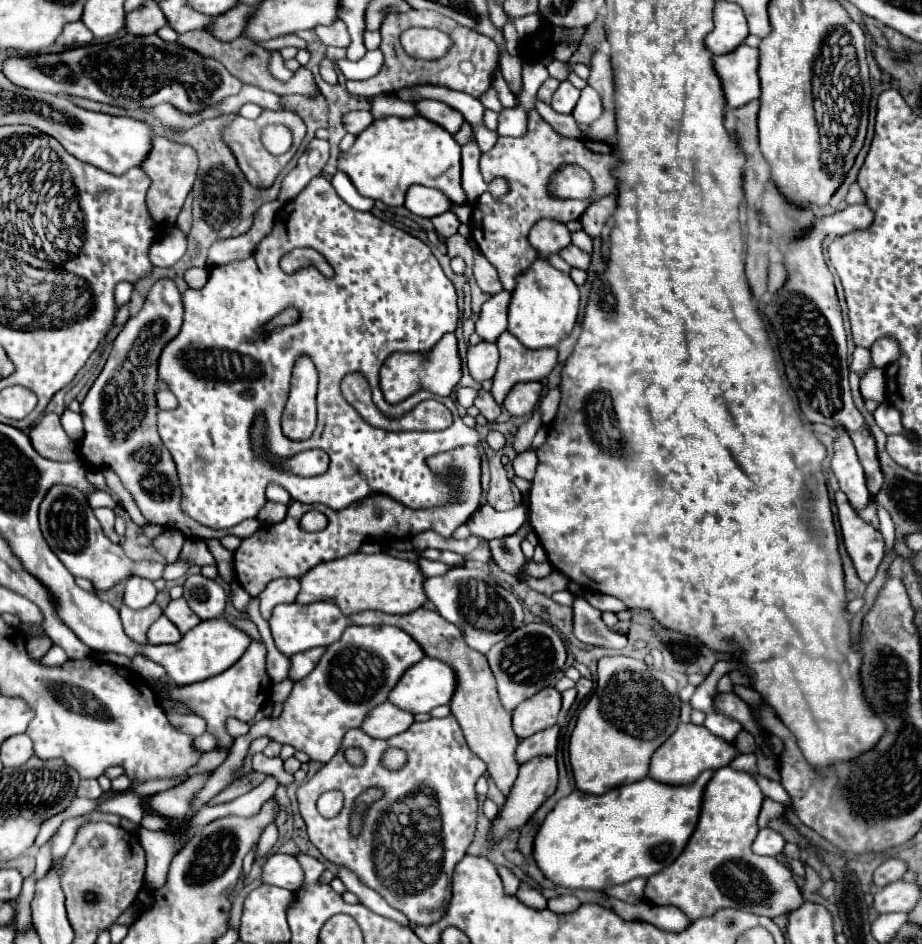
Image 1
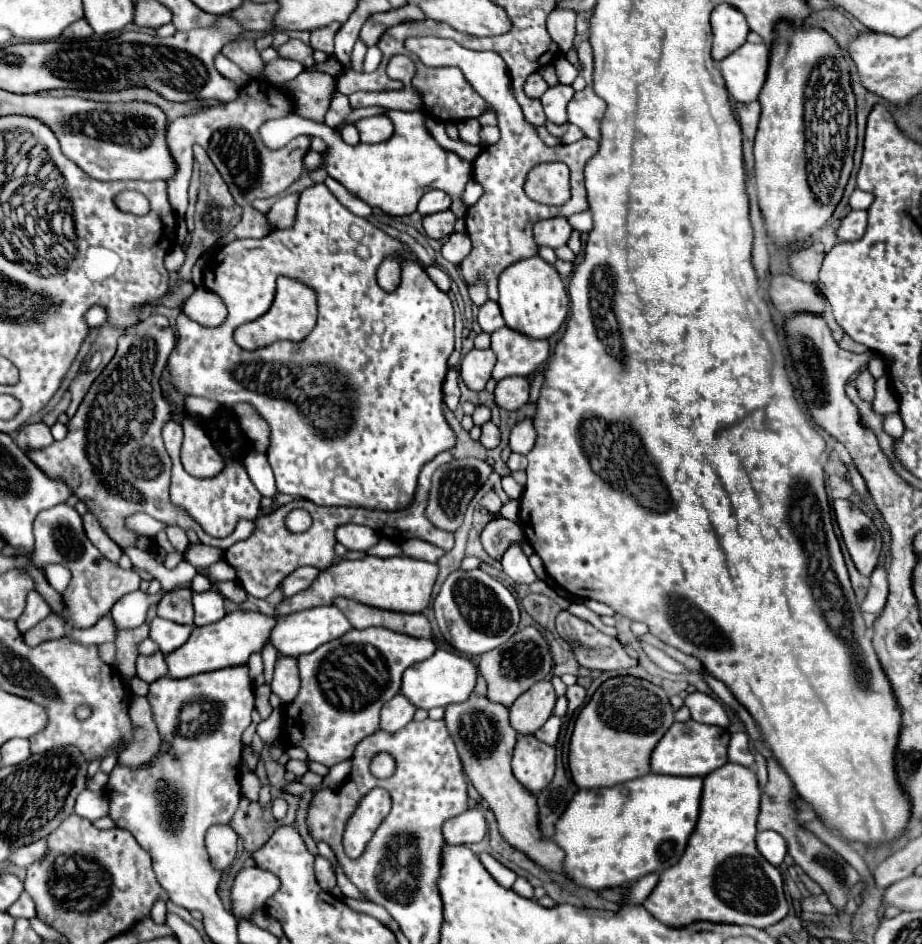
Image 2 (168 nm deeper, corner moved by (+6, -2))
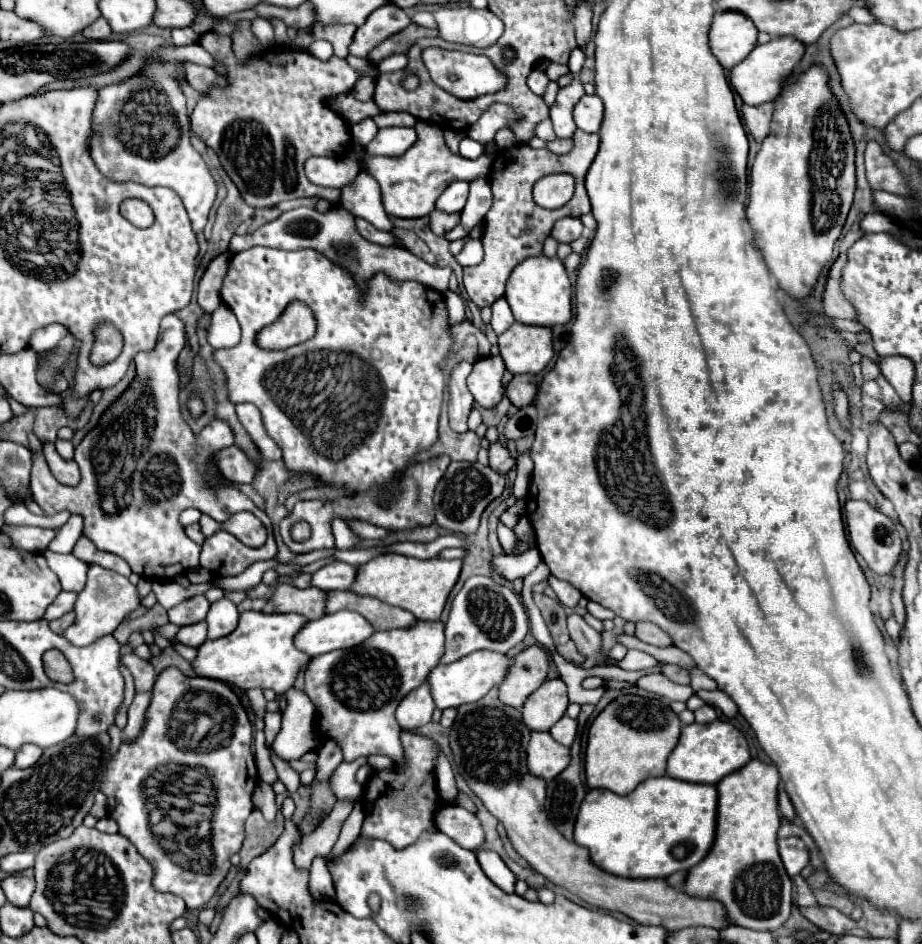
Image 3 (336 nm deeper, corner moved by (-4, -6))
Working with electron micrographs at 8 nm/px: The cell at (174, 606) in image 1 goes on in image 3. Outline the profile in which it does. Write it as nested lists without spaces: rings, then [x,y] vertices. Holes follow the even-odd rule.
[[[195,595],[191,599],[181,601],[179,605],[169,609],[169,621],[183,627],[183,625],[193,625],[205,619],[209,611],[209,601],[205,595]]]

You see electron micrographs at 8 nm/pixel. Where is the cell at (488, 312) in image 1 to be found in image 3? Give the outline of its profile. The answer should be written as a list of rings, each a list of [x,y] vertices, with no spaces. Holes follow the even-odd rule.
[[[501,297],[501,299],[497,299],[495,303],[493,303],[493,317],[491,317],[491,327],[495,329],[495,333],[497,335],[501,335],[503,331],[507,331],[513,323],[515,323],[515,319],[513,319],[513,313],[511,313],[511,309],[509,309],[509,305],[507,305],[507,299],[505,297]]]

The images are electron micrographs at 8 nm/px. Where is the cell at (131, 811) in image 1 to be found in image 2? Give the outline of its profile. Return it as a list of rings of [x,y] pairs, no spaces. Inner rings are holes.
[[[83,791],[79,797],[77,797],[77,803],[75,803],[75,813],[83,819],[89,819],[89,821],[95,821],[99,817],[105,817],[107,815],[107,797],[99,791],[99,793],[93,793],[93,791]]]

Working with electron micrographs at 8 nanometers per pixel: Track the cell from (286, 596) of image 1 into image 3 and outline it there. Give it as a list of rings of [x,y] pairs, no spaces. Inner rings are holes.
[[[335,561],[331,565],[321,567],[317,573],[313,573],[311,577],[311,585],[323,591],[335,591],[335,589],[349,589],[353,579],[355,579],[357,567],[343,563],[343,561]]]

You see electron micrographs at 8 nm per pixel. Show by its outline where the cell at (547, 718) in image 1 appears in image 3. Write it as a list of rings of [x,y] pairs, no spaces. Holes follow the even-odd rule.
[[[553,679],[529,695],[521,713],[531,731],[549,731],[565,715],[565,709],[567,687],[561,679]]]

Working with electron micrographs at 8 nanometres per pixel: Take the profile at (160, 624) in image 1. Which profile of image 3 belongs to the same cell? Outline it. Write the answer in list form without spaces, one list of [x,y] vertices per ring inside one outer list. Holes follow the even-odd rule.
[[[201,621],[201,623],[181,627],[175,639],[177,639],[177,643],[181,643],[185,647],[195,647],[197,649],[207,639],[207,623]]]

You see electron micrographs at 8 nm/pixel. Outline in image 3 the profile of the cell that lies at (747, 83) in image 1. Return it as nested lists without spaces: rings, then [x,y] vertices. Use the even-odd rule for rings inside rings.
[[[779,37],[779,39],[771,39],[765,45],[757,45],[747,59],[743,59],[739,65],[735,65],[731,69],[729,81],[733,85],[733,89],[741,95],[741,99],[747,105],[763,105],[767,101],[773,101],[777,97],[777,93],[781,91],[781,85],[785,81],[785,77],[791,75],[791,71],[795,69],[795,65],[799,63],[799,59],[805,53],[805,45],[799,43],[793,37]]]

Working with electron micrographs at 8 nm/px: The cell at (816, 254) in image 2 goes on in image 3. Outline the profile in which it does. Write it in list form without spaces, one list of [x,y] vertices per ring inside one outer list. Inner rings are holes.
[[[841,253],[829,269],[829,275],[827,275],[827,281],[825,281],[825,291],[823,291],[823,309],[833,319],[837,319],[837,317],[853,319],[855,317],[853,305],[841,295],[839,281],[841,281],[843,265],[845,265],[845,255]]]

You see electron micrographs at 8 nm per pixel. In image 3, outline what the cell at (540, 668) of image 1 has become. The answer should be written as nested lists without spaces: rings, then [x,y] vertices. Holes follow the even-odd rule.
[[[531,645],[527,649],[523,649],[521,653],[517,653],[513,657],[513,663],[507,671],[507,677],[503,679],[503,683],[499,685],[499,699],[509,705],[509,707],[517,707],[521,709],[525,699],[547,679],[547,673],[549,673],[549,665],[551,665],[551,657],[549,653],[541,647],[541,645]]]

